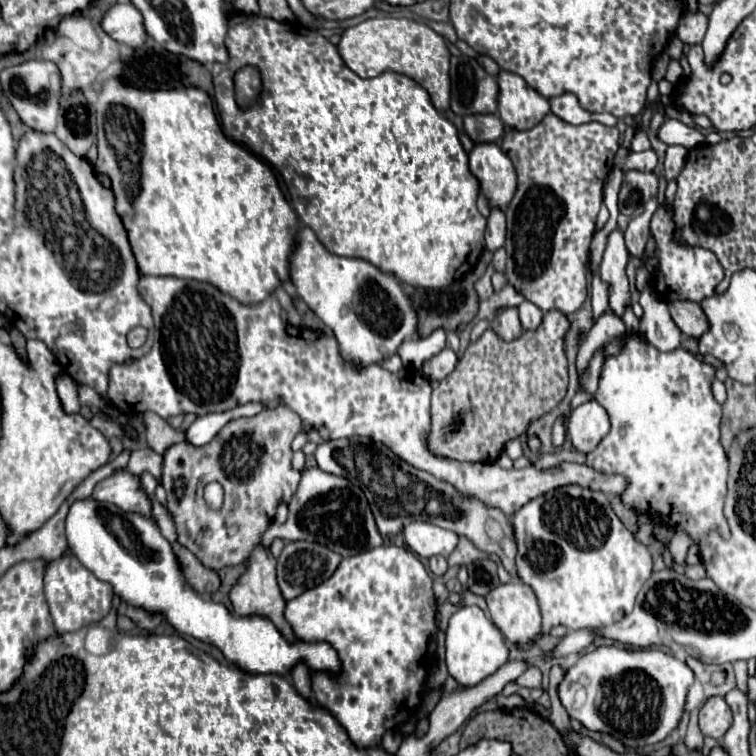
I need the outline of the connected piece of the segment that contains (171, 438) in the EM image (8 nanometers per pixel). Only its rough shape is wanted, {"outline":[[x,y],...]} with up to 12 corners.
{"outline":[[145,412],[146,442],[158,454],[185,440],[161,416]]}

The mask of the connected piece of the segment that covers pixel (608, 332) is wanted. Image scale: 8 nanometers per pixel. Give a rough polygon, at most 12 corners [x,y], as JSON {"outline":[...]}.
{"outline":[[605,310],[579,346],[577,374],[585,372],[595,350],[625,334],[623,322]]}

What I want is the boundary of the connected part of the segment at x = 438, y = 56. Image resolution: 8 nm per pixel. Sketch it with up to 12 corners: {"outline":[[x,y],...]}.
{"outline":[[369,18],[341,34],[361,78],[387,70],[449,108],[449,50],[409,18]]}

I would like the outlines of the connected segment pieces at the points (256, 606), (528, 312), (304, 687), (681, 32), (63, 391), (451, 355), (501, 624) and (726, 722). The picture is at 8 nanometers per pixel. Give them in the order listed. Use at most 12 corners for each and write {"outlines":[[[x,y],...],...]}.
{"outlines":[[[257,544],[231,588],[237,616],[263,614],[293,642],[275,556]],[[525,300],[519,318],[525,330],[541,324],[543,312]],[[293,668],[291,682],[301,696],[313,700],[309,668]],[[685,12],[675,30],[683,44],[703,42],[707,18]],[[67,374],[57,380],[57,394],[65,412],[81,408],[77,388]],[[451,348],[423,364],[427,380],[443,380],[455,368]],[[519,580],[485,596],[509,644],[543,634],[537,596]],[[709,698],[699,712],[701,732],[721,740],[731,724],[727,702]]]}

